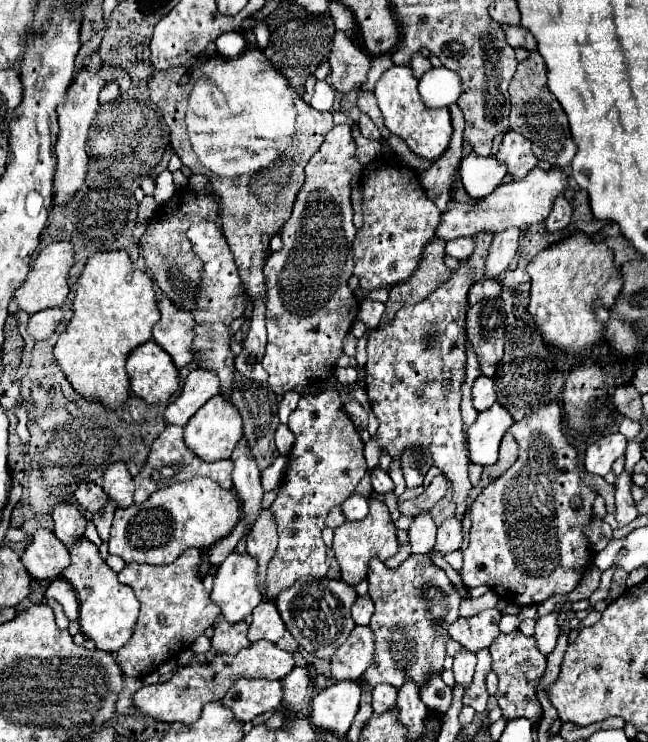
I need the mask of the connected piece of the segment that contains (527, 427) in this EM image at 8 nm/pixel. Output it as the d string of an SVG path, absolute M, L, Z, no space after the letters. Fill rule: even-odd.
M548 403L510 427L520 445L520 455L518 461L500 479L492 481L472 503L470 545L464 551L462 569L466 587L488 585L506 603L520 607L540 605L554 595L574 591L582 581L582 575L594 565L594 549L582 529L592 521L592 503L598 491L580 479L582 469L578 469L578 451L568 443L564 433L560 435L560 423L562 409L558 403ZM576 495L584 501L580 509L572 509L570 505L570 499Z

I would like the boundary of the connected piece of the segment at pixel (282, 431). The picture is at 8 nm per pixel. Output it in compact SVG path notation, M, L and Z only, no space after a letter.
M280 424L274 436L276 449L280 451L280 455L288 455L292 445L294 445L294 435L288 429L286 424Z

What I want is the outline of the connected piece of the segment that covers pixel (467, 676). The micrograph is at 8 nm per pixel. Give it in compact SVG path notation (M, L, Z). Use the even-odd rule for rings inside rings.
M466 649L462 653L458 653L454 657L454 679L456 679L456 685L462 685L464 689L470 687L470 681L474 677L474 667L476 667L476 655L468 653Z

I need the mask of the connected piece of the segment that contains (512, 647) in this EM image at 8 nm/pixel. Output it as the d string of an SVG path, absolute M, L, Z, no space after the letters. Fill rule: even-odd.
M514 631L510 635L500 633L498 641L490 645L490 657L492 657L492 671L498 675L496 699L504 717L508 721L514 717L526 717L532 723L538 723L542 717L542 707L540 701L536 699L534 683L544 675L546 657L538 651L534 637L526 637L520 631Z

